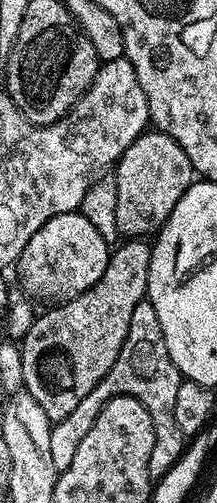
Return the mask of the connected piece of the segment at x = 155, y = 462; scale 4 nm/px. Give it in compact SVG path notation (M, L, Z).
M149 300L141 301L136 311L132 311L132 323L128 323L124 347L120 347L120 355L116 355L116 363L112 363L108 375L104 375L104 379L100 379L100 383L96 383L96 387L92 387L92 391L80 399L80 404L68 415L64 415L64 419L51 424L52 463L59 471L68 468L72 464L72 455L76 455L76 447L80 447L80 439L88 435L92 423L96 423L96 415L100 415L105 405L114 397L135 397L144 403L154 424L154 446L152 459L148 459L148 471L151 478L162 478L182 457L188 445L180 427L176 427L176 391L180 391L183 379L182 372L168 355L164 331L160 331L160 319L156 319L156 311Z

